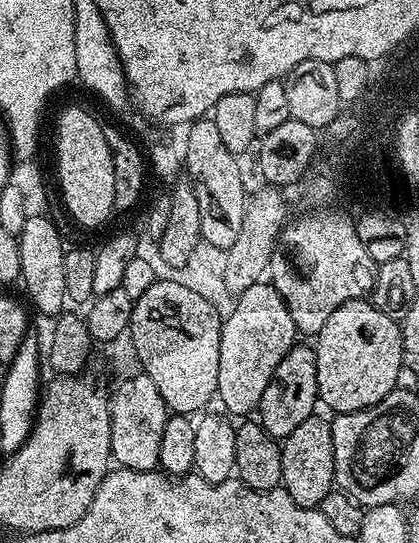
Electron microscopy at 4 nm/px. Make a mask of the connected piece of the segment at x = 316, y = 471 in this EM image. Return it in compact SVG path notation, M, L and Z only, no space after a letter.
M312 415L281 441L281 488L301 507L316 508L335 485L335 464L333 463L333 431L331 422L325 416Z

